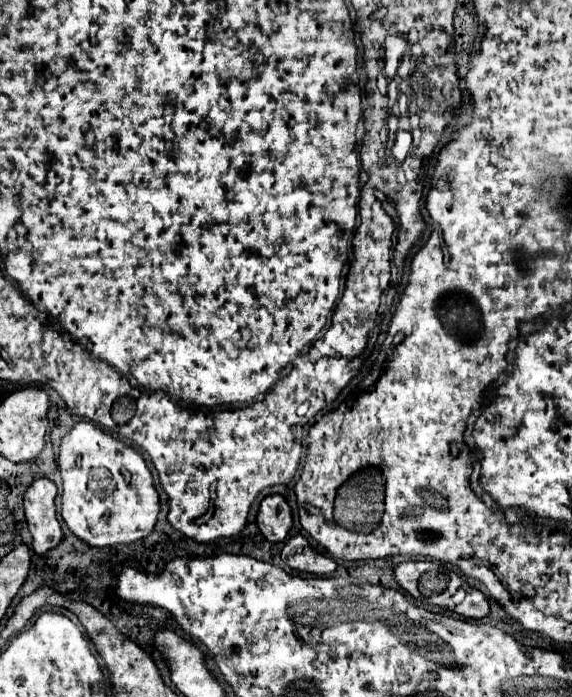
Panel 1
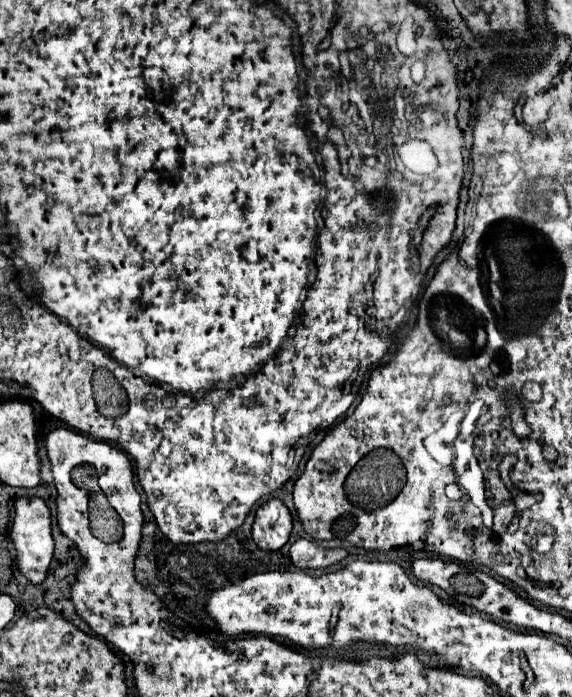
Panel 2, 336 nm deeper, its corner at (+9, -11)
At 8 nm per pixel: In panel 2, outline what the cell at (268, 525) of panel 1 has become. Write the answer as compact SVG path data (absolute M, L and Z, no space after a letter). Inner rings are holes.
M268 500L256 510L252 540L260 550L278 550L282 548L292 532L292 516L280 500Z

